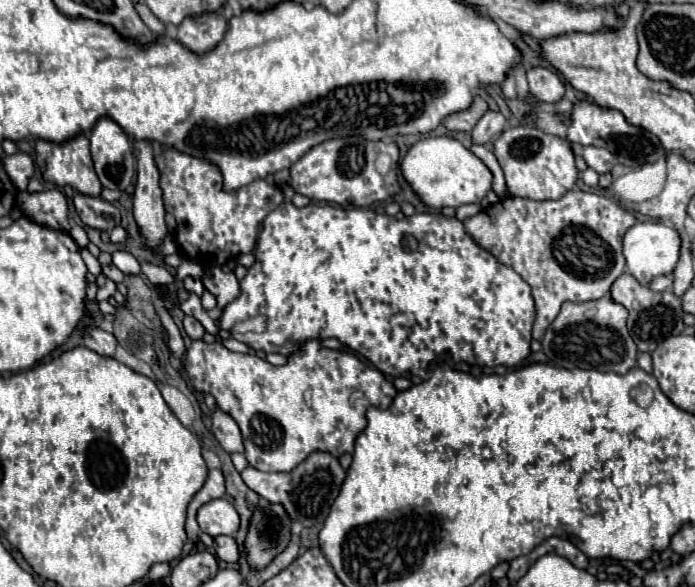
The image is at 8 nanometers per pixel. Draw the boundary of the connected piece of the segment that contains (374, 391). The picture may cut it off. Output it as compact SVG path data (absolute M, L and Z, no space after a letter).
M195 340L187 350L183 364L193 388L201 394L211 394L217 400L217 406L239 424L245 456L253 468L263 472L289 472L313 450L325 450L337 458L345 452L351 452L357 434L365 428L367 408L371 404L389 408L397 394L395 386L379 370L361 362L351 352L329 350L321 346L319 340L307 340L299 344L299 350L289 354L287 364L283 366L273 366L255 354L235 354L219 342L207 344L203 340Z

